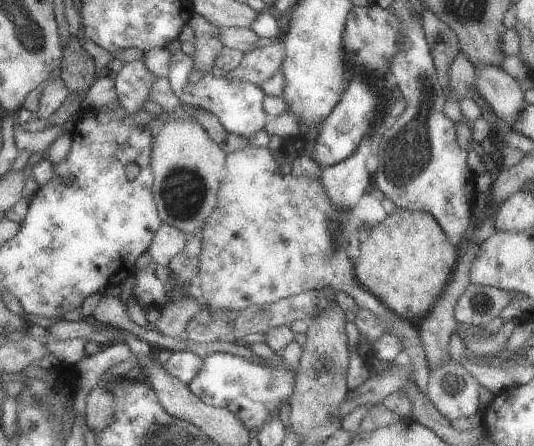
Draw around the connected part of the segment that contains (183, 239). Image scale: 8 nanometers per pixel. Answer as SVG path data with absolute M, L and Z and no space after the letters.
M162 223L154 232L152 241L148 246L148 255L156 265L166 265L176 257L186 243L190 241L191 235L178 231L176 227Z

